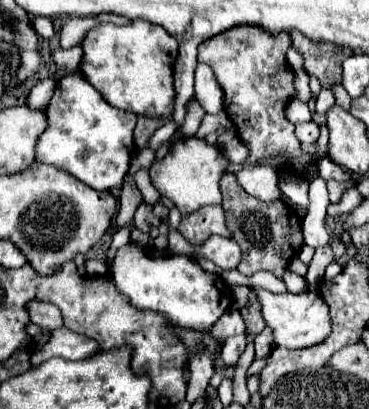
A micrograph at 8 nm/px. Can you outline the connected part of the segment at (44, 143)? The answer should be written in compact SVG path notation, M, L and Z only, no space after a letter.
M78 72L62 78L46 108L48 126L36 142L36 160L76 176L94 190L120 188L130 168L136 114L110 106L100 92Z

